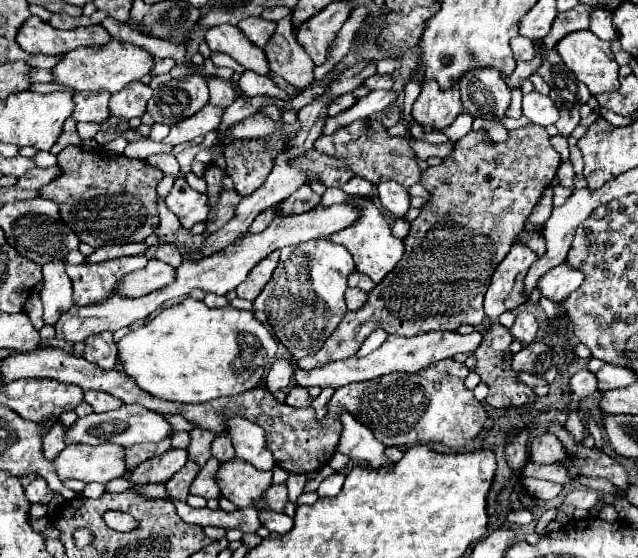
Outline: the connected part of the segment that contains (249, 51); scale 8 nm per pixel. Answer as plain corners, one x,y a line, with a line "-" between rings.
219,25
211,27
205,33
205,41
209,43
211,51
221,51
231,55
237,63
245,69
251,69
261,75
269,75
269,63
261,47
255,47
249,39
243,37
243,31
233,25

